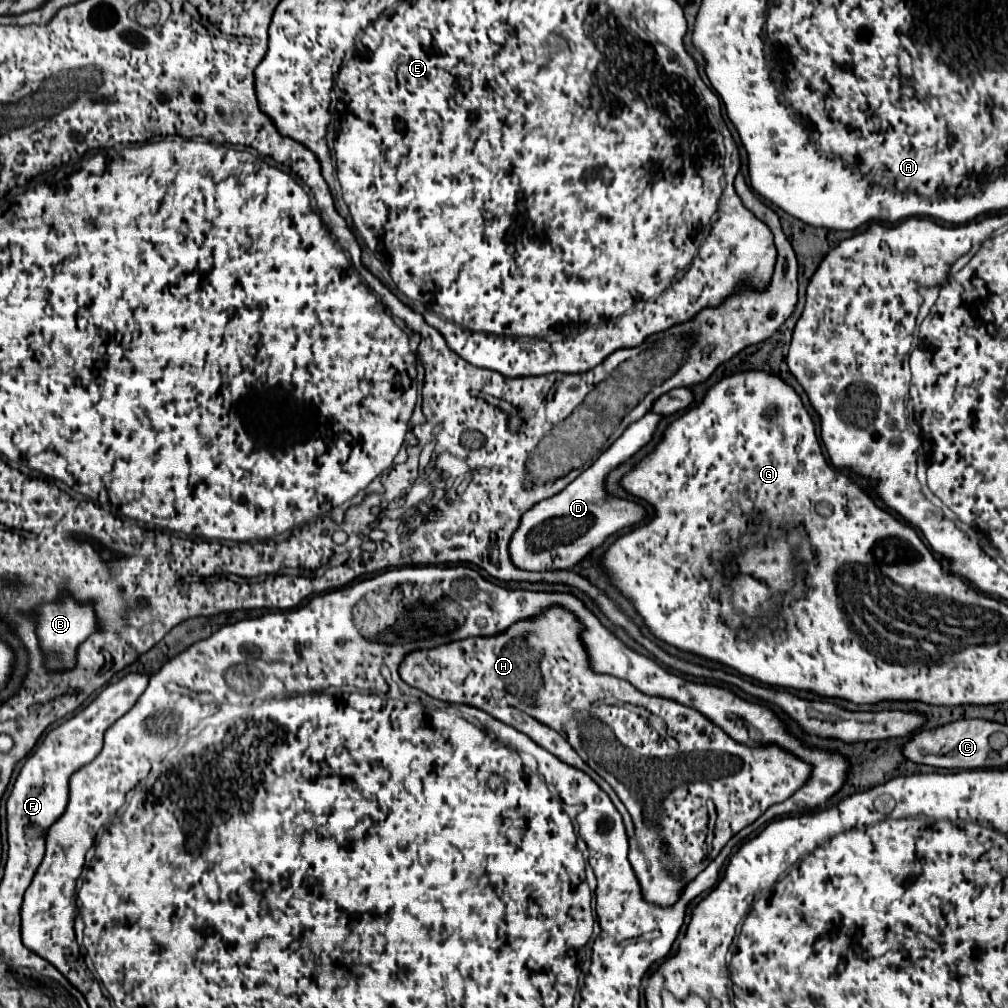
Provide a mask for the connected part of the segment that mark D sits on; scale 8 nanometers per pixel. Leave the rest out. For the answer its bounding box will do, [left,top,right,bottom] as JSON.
[510,414,660,572]

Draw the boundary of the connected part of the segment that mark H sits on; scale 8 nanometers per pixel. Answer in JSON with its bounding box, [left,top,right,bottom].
[400,608,810,906]

